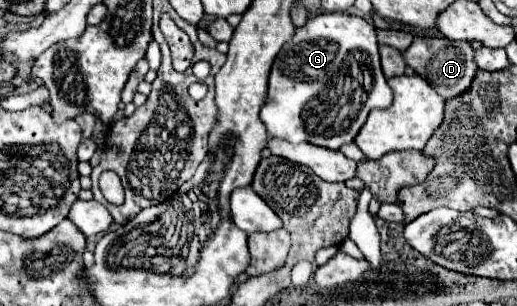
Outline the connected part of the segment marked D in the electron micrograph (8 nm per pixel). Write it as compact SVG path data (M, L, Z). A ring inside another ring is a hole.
M415 38L409 50L405 50L403 58L407 66L425 78L443 98L457 98L465 94L477 72L477 66L473 62L473 48L469 42L453 42L447 38Z

